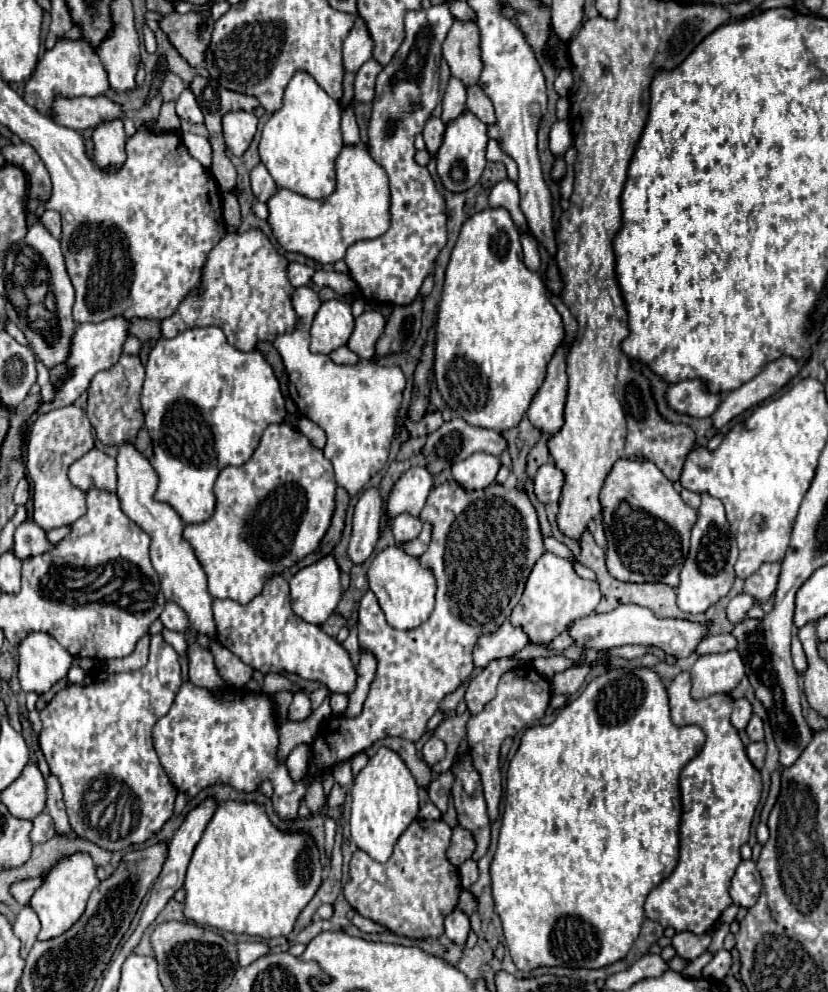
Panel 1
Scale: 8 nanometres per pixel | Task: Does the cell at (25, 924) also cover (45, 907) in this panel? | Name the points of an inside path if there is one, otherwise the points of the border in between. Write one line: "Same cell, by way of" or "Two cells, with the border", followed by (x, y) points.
Two cells, with the border (30, 903), (31, 908), (35, 910), (40, 920), (41, 929), (38, 935), (38, 939)

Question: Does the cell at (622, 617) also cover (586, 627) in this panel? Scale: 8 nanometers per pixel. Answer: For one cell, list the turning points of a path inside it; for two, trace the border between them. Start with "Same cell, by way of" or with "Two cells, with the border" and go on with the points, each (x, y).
Same cell, by way of (606, 626)

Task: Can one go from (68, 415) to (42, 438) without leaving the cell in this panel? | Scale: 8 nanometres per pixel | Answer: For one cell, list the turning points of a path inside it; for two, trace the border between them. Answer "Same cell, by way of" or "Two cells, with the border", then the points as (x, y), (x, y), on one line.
Same cell, by way of (48, 421)

